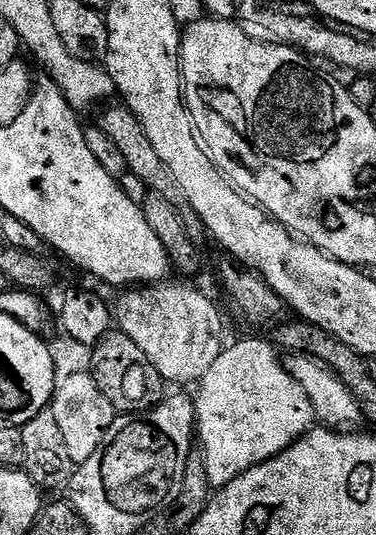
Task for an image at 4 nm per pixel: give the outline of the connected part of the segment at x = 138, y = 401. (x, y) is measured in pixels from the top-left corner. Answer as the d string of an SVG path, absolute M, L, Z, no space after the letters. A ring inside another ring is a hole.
M118 329L108 331L107 336L100 343L95 344L90 355L90 374L94 375L97 385L103 390L105 397L109 397L116 412L147 411L163 402L165 384L161 373L157 373L157 369L149 361L149 357L145 357L145 353L141 353L141 349L137 349L137 345L124 331Z

